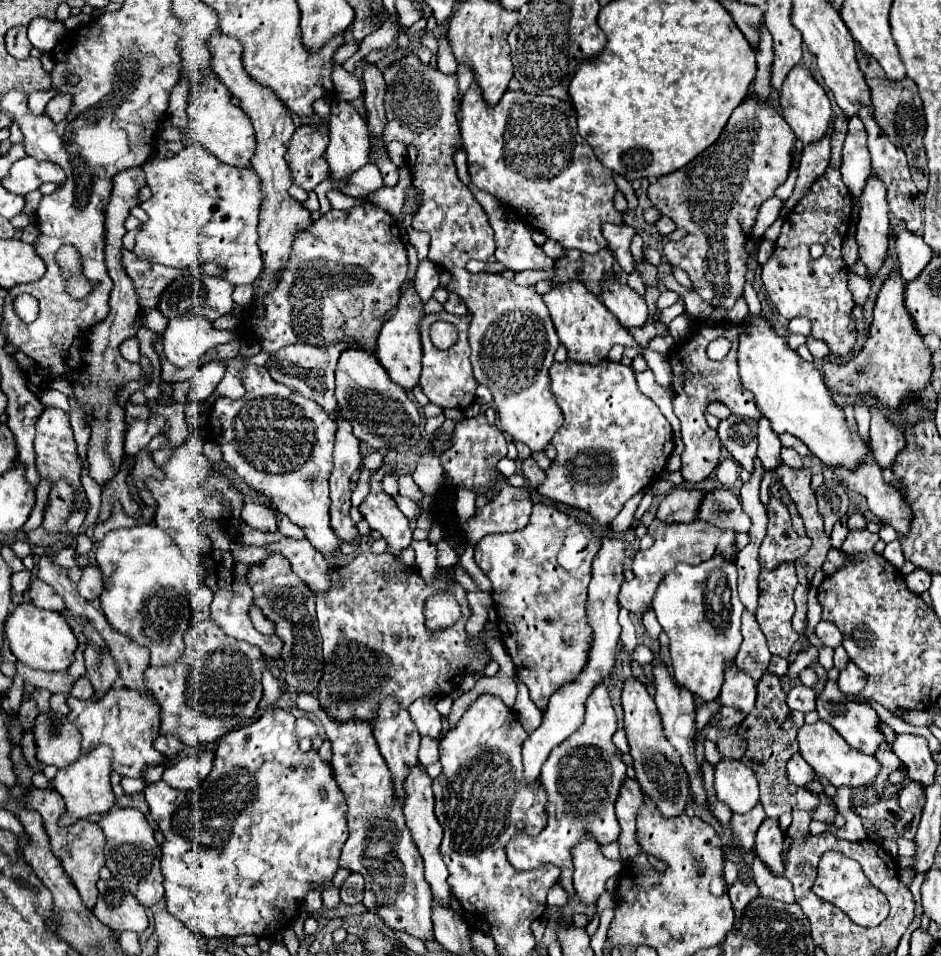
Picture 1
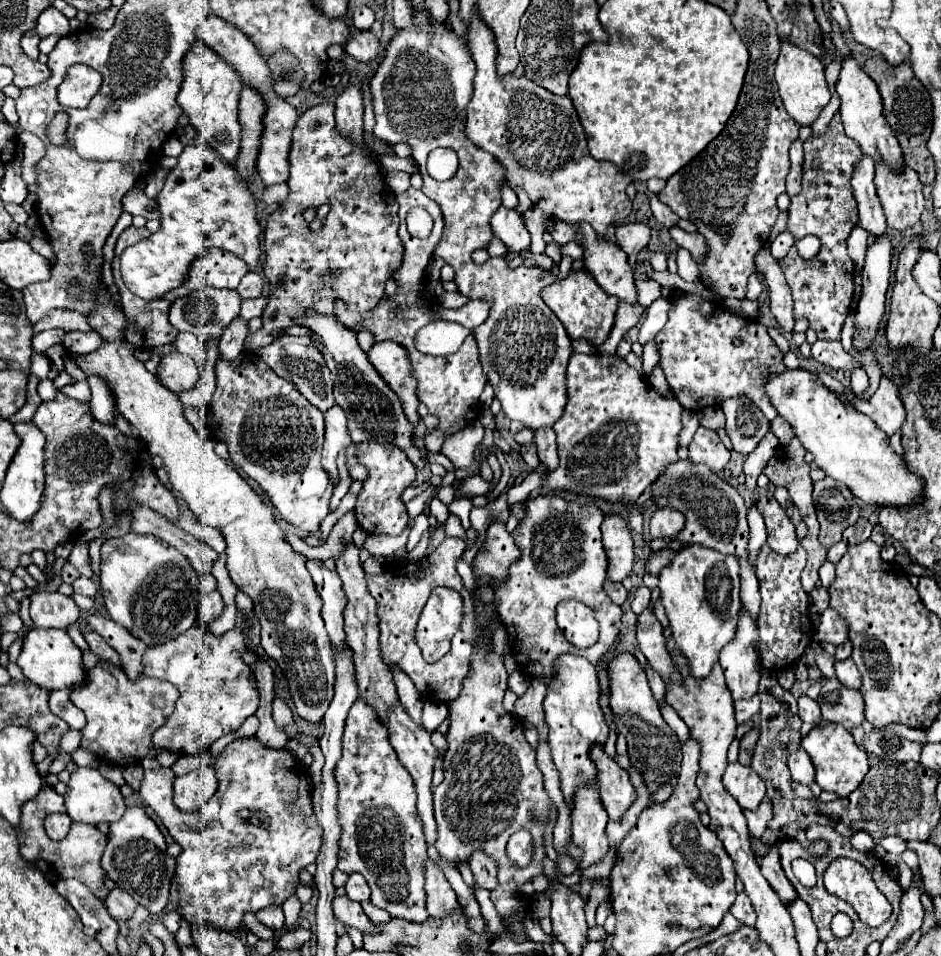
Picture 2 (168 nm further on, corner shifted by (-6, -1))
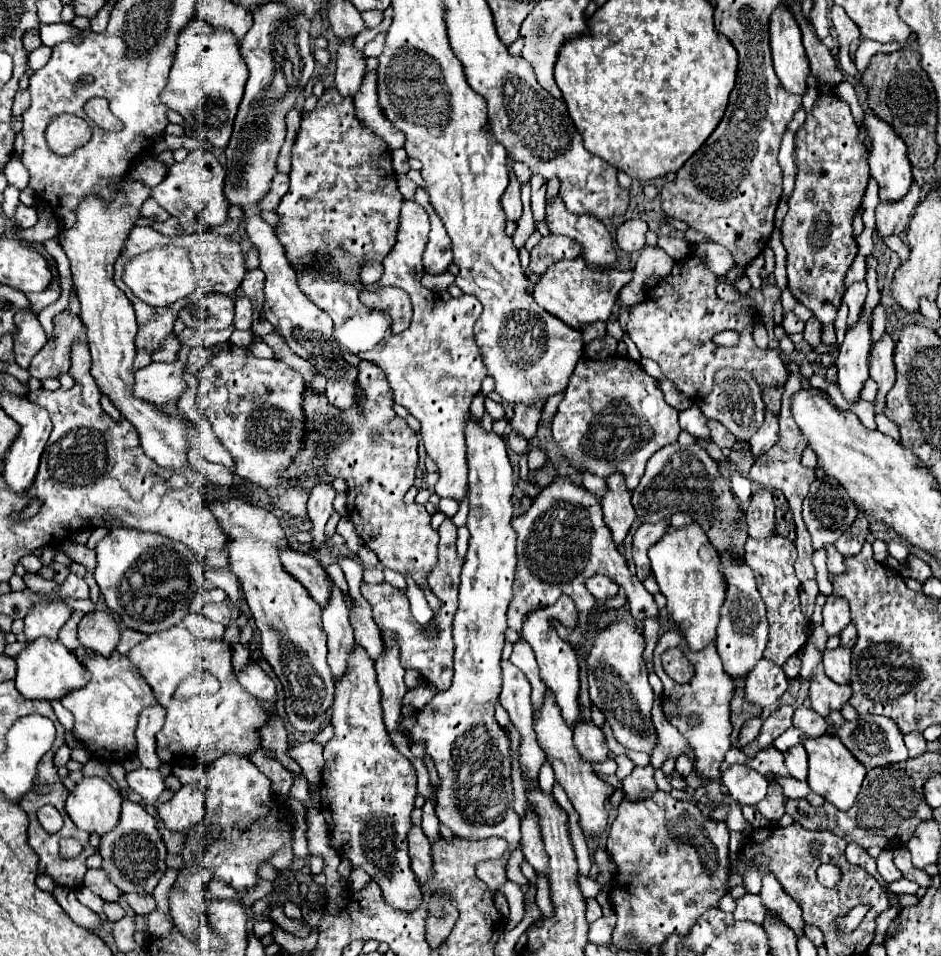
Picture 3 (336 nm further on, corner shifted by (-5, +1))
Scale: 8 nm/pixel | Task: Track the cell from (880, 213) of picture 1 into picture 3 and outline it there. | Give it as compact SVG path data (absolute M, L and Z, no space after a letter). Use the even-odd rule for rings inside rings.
M858 315L858 321L846 331L846 337L840 345L836 369L838 385L848 401L856 401L862 389L862 383L868 379L868 355L872 349L872 321L864 315Z

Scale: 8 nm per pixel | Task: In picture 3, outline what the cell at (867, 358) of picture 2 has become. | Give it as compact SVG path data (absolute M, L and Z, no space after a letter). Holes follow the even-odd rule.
M880 305L876 311L874 311L874 327L872 327L872 341L880 341L882 337L886 335L886 313L884 313L884 307Z

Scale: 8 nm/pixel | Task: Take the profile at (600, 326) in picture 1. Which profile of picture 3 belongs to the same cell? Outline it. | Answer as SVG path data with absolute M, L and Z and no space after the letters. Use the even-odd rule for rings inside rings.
M576 257L572 261L558 261L554 263L542 279L534 285L534 299L540 307L544 307L554 317L562 319L572 329L582 329L584 325L596 323L596 321L608 321L612 315L618 291L630 283L634 277L634 269L628 271L614 271L614 273L590 273L586 269L586 263L582 257Z

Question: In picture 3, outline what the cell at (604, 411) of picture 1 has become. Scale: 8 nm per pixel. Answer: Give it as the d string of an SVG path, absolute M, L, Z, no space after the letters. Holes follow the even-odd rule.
M580 359L570 377L570 385L566 387L564 399L560 401L558 411L552 419L552 435L558 447L562 449L566 463L578 473L588 471L592 475L596 473L602 479L610 477L612 473L622 473L626 479L626 487L632 493L642 479L650 455L670 443L676 443L682 431L678 425L678 415L680 411L664 401L662 391L656 387L656 379L644 373L644 369L636 367L632 361L604 359L590 363L588 359Z

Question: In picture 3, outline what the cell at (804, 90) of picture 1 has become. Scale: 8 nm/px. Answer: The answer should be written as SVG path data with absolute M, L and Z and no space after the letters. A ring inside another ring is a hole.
M780 5L770 15L770 47L774 71L788 93L804 95L810 75L810 61L802 47L802 35L794 23L794 15L786 5Z

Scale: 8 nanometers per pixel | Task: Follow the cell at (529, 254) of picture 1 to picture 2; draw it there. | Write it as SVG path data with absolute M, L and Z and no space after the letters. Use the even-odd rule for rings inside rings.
M499 207L491 217L491 227L493 227L493 233L505 243L509 253L519 253L529 247L529 241L531 241L529 231L525 229L523 217L515 213L515 209Z

